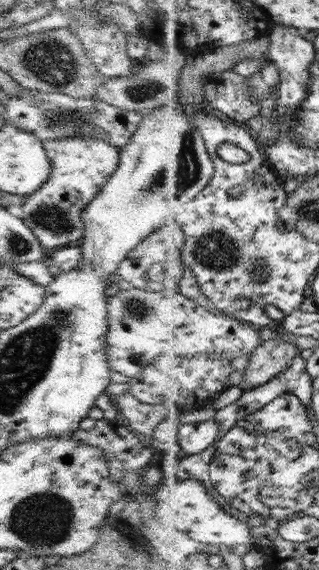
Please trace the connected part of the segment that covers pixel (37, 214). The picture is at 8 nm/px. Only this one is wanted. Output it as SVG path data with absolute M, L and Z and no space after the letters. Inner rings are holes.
M76 134L74 137L46 140L46 155L52 160L52 171L44 185L28 196L23 209L24 223L49 253L58 246L77 245L85 231L82 210L112 177L120 163L118 147L96 136Z

